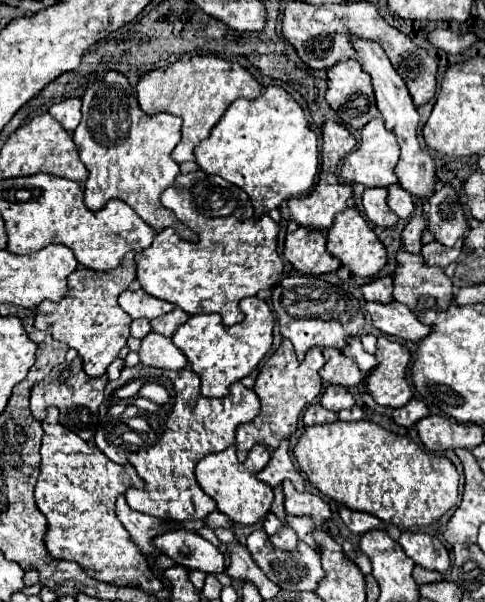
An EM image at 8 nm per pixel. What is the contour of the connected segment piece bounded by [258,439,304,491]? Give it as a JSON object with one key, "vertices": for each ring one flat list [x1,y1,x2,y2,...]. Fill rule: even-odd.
{"vertices":[[286,439,272,453,272,459,268,461,268,465,258,473,258,479,270,487,278,487,278,485,282,485,284,479,290,479,298,491,304,491,304,479,288,455,288,441]]}

